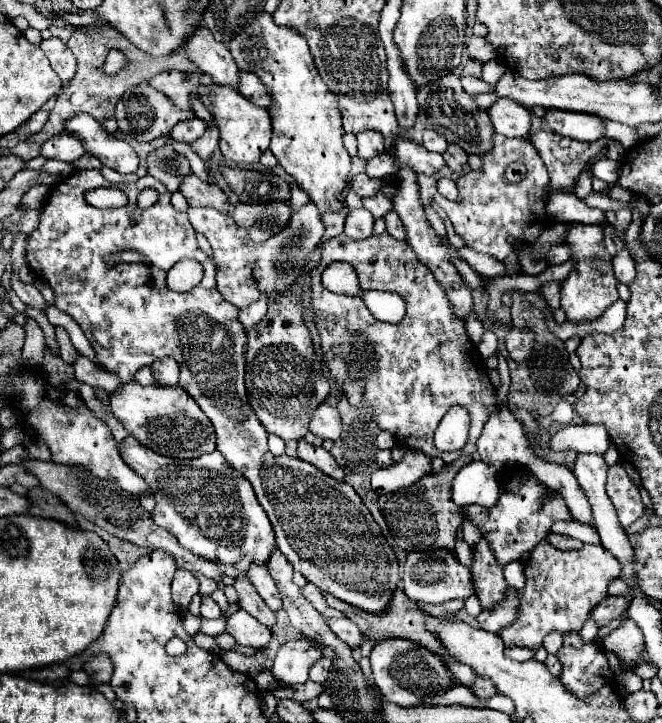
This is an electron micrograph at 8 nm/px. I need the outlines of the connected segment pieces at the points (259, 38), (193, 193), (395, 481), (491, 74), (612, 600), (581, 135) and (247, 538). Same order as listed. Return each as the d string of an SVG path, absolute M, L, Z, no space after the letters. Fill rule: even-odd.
M261 12L253 24L233 38L229 48L237 66L257 74L269 90L269 114L273 124L269 150L275 154L277 162L297 180L299 188L309 194L311 202L317 202L321 214L339 210L343 204L337 200L337 194L347 186L351 156L341 140L343 130L337 100L321 80L305 38L285 26L277 26L271 22L269 14Z
M193 172L181 176L181 194L187 198L189 206L213 206L221 212L229 210L229 200L223 190L215 184L201 180Z
M407 452L403 460L395 462L391 468L379 468L371 476L371 486L377 494L397 492L401 488L411 486L419 478L431 472L431 460L421 452Z
M493 58L493 60L489 60L489 62L485 62L485 64L483 64L481 80L485 80L485 82L493 84L493 82L497 82L497 78L499 78L501 74L505 74L505 70L507 70L507 66L505 66L505 64L501 66L501 60Z
M629 590L629 598L625 598L625 596L607 596L595 608L591 608L589 618L591 620L599 620L599 626L611 624L613 620L617 620L629 608L631 596L633 596L633 590Z
M545 110L543 120L549 128L561 136L581 140L581 142L597 142L605 138L605 120L585 112L565 112L565 110Z
M127 436L119 444L119 454L125 464L147 482L149 492L155 496L157 504L151 512L153 522L171 532L181 546L197 556L231 564L239 572L247 572L253 562L267 564L269 554L275 548L271 522L261 508L251 482L233 470L219 450L193 460L177 460L161 456L139 444L133 436Z

